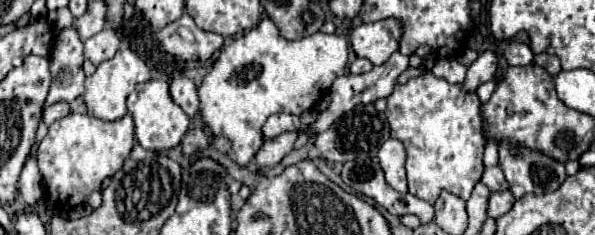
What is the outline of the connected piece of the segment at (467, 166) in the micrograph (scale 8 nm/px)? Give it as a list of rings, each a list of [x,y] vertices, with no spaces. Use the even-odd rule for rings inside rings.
[[[426,70],[406,84],[396,84],[390,98],[386,98],[386,104],[390,104],[386,106],[390,136],[400,140],[408,154],[406,170],[410,194],[430,204],[436,202],[442,190],[468,200],[484,172],[482,154],[486,142],[480,130],[478,96],[466,92],[462,84],[450,84]]]

